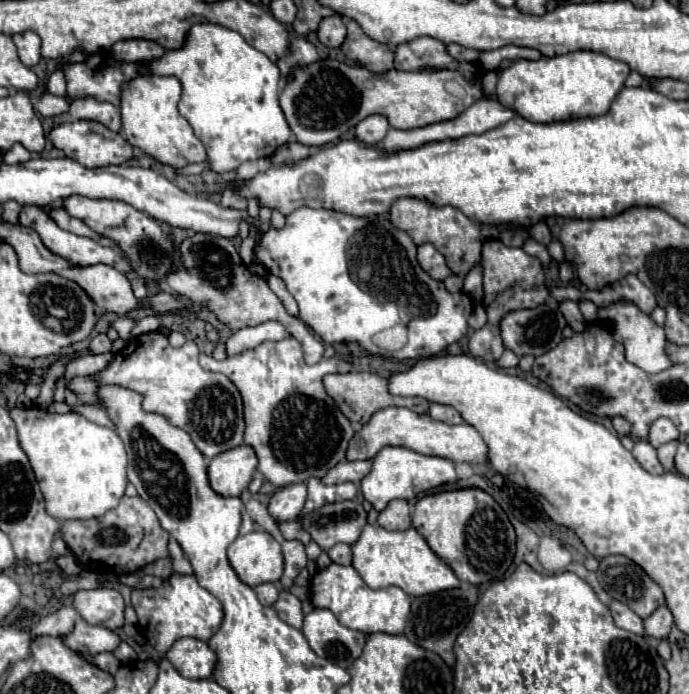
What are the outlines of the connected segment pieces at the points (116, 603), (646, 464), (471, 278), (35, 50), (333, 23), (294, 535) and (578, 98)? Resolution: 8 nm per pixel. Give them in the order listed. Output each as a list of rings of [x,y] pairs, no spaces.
[[[99,587],[93,591],[77,591],[73,595],[73,607],[91,625],[101,625],[111,631],[123,625],[123,597],[111,587]]]
[[[635,441],[633,457],[637,459],[637,463],[639,463],[645,471],[649,471],[649,473],[653,473],[653,475],[665,473],[663,467],[661,467],[661,463],[659,463],[659,459],[657,459],[657,451],[655,451],[655,447],[649,445],[649,441]]]
[[[479,263],[467,273],[463,291],[465,291],[469,297],[473,297],[475,301],[481,301],[481,299],[483,299],[483,269],[481,269]]]
[[[27,31],[15,35],[15,45],[21,62],[27,67],[35,67],[41,61],[41,37],[37,33]]]
[[[339,15],[325,17],[319,25],[319,31],[317,31],[319,41],[327,47],[339,47],[345,41],[345,33],[347,33],[347,29],[345,29],[345,23]]]
[[[285,521],[285,523],[281,523],[281,533],[283,533],[283,537],[287,539],[287,541],[301,541],[303,545],[307,545],[311,539],[309,539],[309,535],[307,533],[303,533],[303,529],[301,529],[301,525],[297,525],[297,521]]]
[[[573,51],[557,57],[541,57],[539,61],[519,59],[499,73],[497,99],[535,123],[565,121],[585,115],[597,117],[609,111],[611,101],[625,87],[629,73],[629,65],[595,51]]]

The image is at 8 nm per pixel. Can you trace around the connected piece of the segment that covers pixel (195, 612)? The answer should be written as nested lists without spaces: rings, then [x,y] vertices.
[[[175,573],[173,577],[163,581],[163,585],[157,589],[143,589],[143,591],[135,589],[131,595],[131,603],[139,617],[141,635],[159,653],[167,653],[171,645],[183,637],[207,641],[223,621],[223,607],[219,599],[215,599],[209,591],[205,591],[193,575],[185,577]]]

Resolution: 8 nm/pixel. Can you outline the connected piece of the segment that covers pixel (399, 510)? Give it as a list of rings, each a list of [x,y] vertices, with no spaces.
[[[395,499],[391,501],[381,513],[377,523],[385,529],[409,529],[411,527],[411,513],[409,513],[409,503]]]

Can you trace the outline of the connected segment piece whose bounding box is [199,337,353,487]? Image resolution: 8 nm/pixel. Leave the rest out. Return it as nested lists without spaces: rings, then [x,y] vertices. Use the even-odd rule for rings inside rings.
[[[287,337],[281,341],[265,341],[255,349],[227,357],[225,361],[215,361],[211,355],[199,355],[199,363],[209,371],[225,373],[233,385],[239,389],[245,405],[245,445],[253,447],[259,459],[257,471],[275,487],[285,487],[291,483],[307,481],[309,477],[323,477],[333,465],[345,459],[347,443],[353,437],[349,419],[339,411],[335,401],[323,389],[323,375],[327,373],[347,373],[349,363],[331,357],[321,359],[315,365],[303,361],[303,351],[297,339]]]

